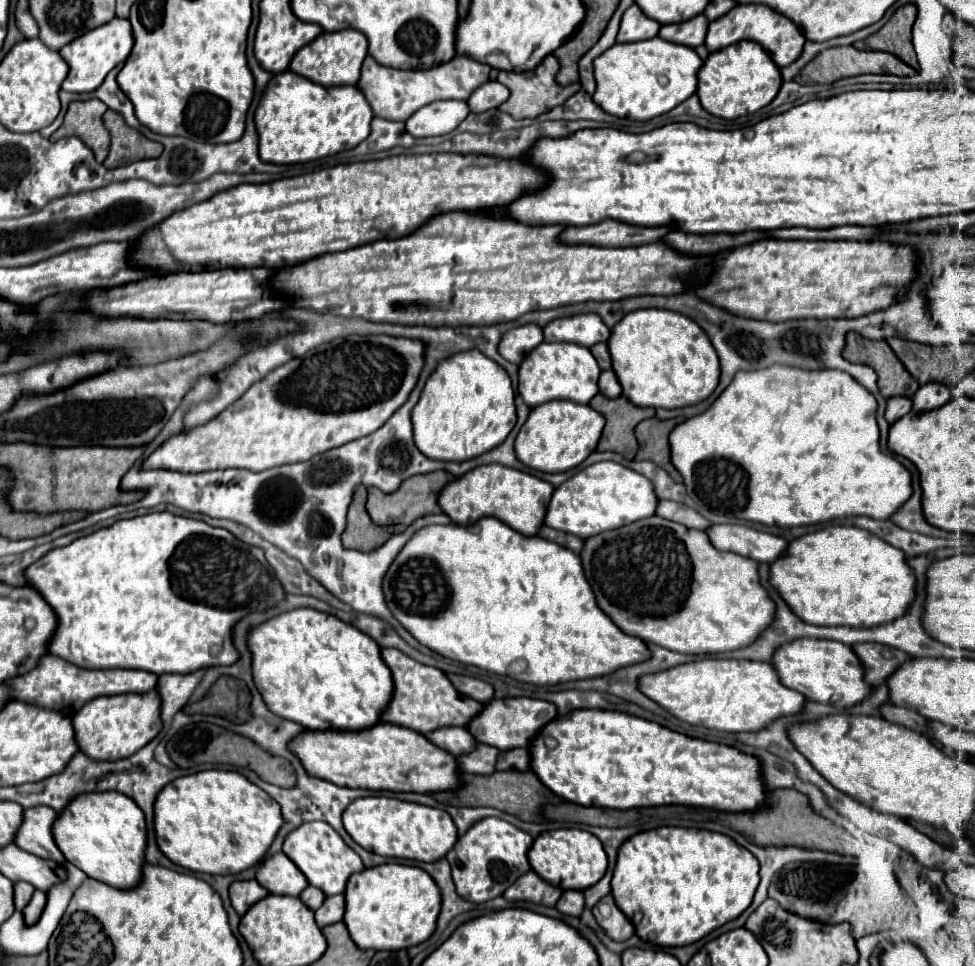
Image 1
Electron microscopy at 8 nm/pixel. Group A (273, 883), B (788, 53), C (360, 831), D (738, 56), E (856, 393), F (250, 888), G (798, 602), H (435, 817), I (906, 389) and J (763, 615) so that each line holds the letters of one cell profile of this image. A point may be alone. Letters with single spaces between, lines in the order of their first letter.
A
B
C H
D
E
F
G
I
J

